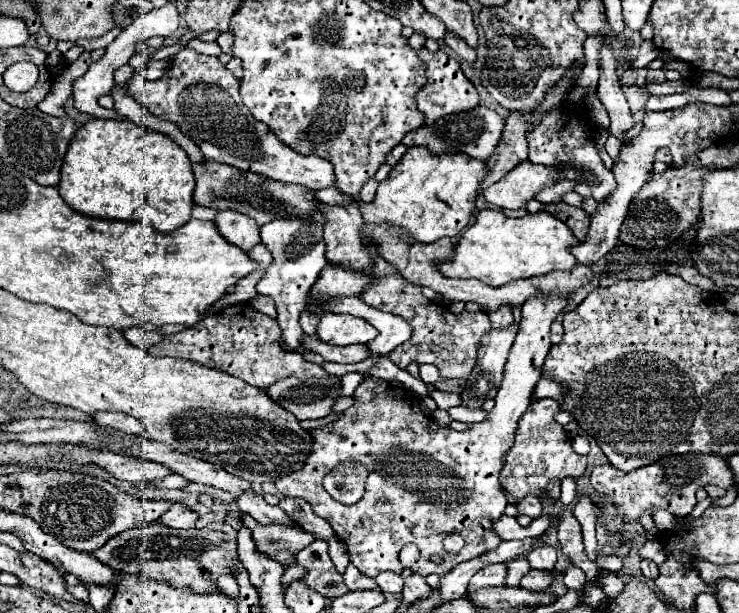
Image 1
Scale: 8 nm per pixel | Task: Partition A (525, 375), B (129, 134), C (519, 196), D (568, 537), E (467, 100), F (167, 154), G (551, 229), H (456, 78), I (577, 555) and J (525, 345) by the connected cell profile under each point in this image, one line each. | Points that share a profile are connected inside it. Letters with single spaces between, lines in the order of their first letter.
A J
B F
C
D I
E H
G

